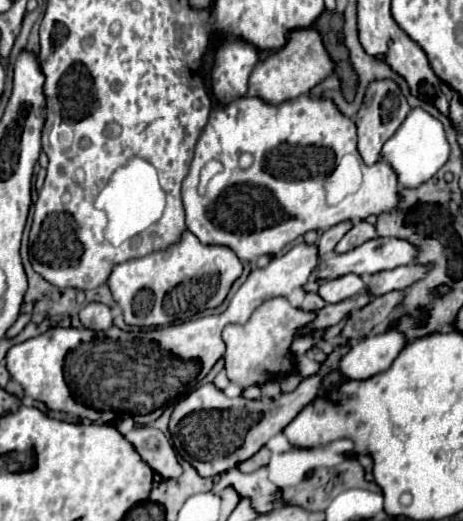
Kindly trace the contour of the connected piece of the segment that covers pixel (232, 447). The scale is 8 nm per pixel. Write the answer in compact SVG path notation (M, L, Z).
M349 344L339 346L327 362L323 362L321 372L309 378L303 378L301 384L287 394L281 394L277 400L247 400L247 398L227 398L215 384L203 384L191 390L185 398L181 398L169 420L169 434L175 452L185 458L203 478L219 476L229 468L235 468L239 462L251 458L265 442L279 434L307 404L311 404L319 396L321 378L339 366L339 358L349 350Z

